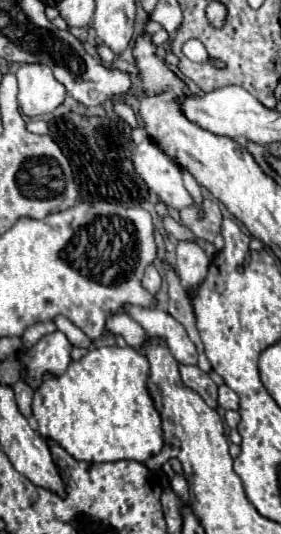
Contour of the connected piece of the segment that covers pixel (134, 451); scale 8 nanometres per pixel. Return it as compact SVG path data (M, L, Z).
M92 347L82 359L72 361L62 375L44 373L40 387L34 391L32 413L38 419L38 431L42 437L50 437L60 443L74 459L88 463L132 459L144 463L148 457L162 449L160 415L154 409L152 397L146 389L148 359L134 347Z

